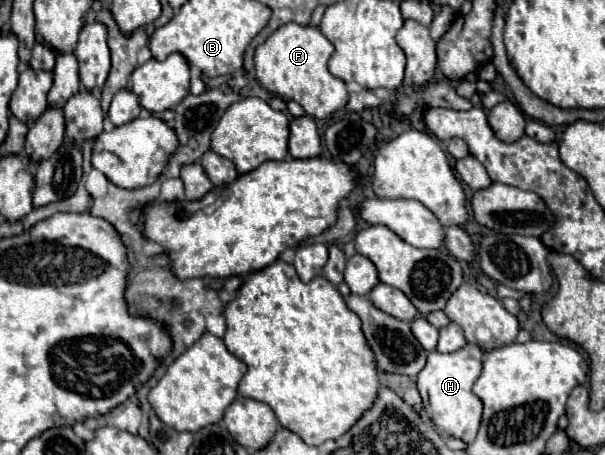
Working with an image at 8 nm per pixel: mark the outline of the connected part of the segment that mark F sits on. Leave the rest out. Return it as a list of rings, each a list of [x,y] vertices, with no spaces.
[[[287,22],[257,46],[253,56],[255,74],[263,88],[267,88],[275,96],[281,96],[283,100],[299,102],[305,108],[307,116],[329,118],[333,112],[341,110],[347,104],[345,82],[335,78],[327,70],[327,60],[331,58],[331,54],[333,44],[321,34],[319,28]]]

